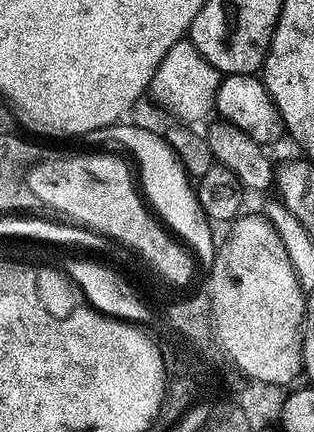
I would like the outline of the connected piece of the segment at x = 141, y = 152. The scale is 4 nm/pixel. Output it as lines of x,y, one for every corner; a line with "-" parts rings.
121,121
102,128
98,133
99,138
109,139
110,142
125,147
136,158
134,167
138,172
138,183
149,208
155,212
161,224
177,240
187,244
191,254
199,262
201,259
204,265
211,264
216,258
218,243
217,240
212,240
213,224
209,223
200,207
200,202
196,200
193,180
188,178
184,166
178,161
178,157
170,149
170,145
164,140
159,130
151,131
148,127
135,127
134,124
128,122

